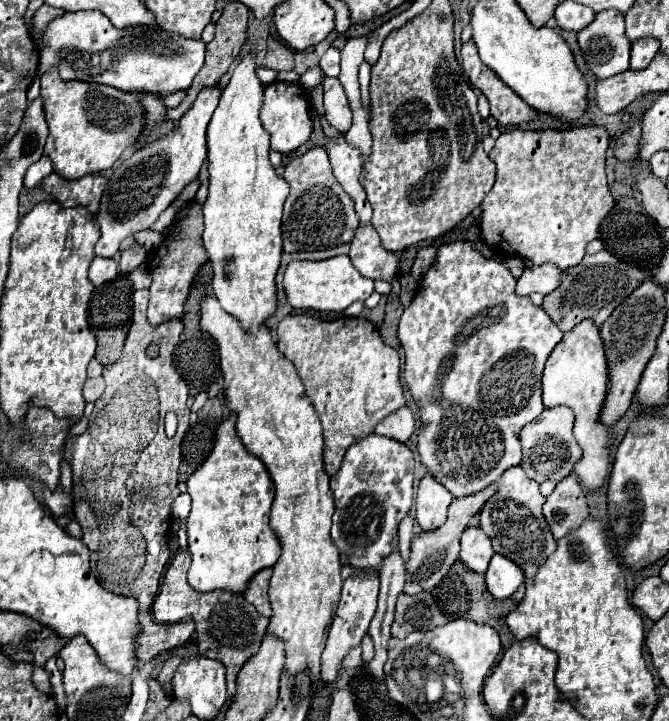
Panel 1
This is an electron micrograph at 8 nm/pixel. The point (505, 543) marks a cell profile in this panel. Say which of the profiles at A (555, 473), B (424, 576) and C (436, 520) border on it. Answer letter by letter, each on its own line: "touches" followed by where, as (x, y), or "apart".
A: touches (528, 475)
B: touches (490, 497)
C: apart

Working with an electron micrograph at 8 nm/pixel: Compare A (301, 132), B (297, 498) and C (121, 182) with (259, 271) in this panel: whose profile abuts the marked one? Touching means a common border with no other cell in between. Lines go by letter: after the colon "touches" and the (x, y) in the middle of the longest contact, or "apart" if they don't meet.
A: touches (261, 120)
B: touches (235, 317)
C: touches (209, 122)

